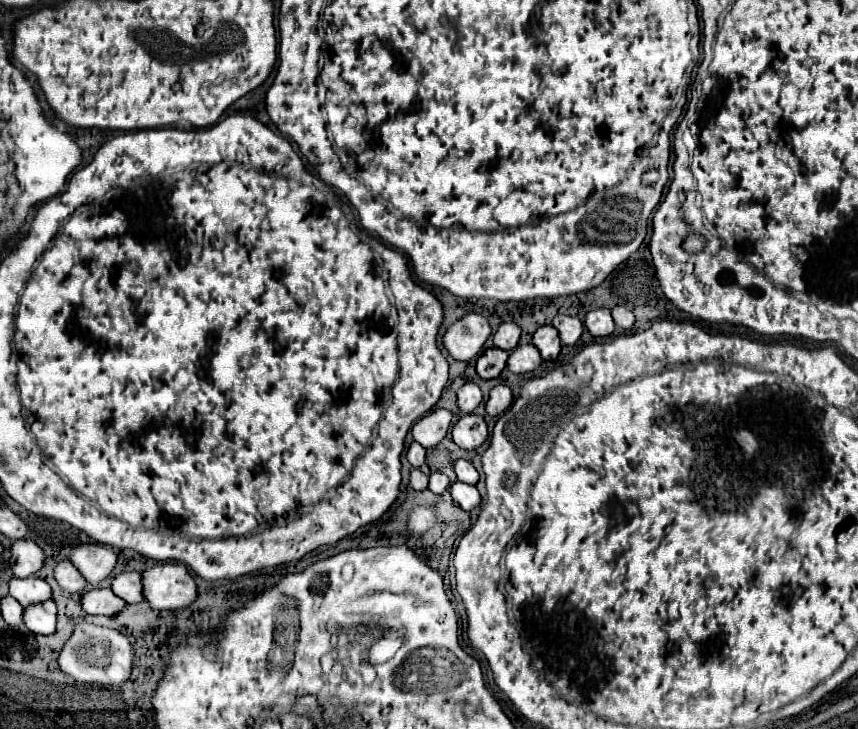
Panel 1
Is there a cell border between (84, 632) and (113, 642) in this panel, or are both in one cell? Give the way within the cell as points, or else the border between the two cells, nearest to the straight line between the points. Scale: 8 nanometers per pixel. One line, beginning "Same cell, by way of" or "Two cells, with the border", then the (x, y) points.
Same cell, by way of (112, 636)

